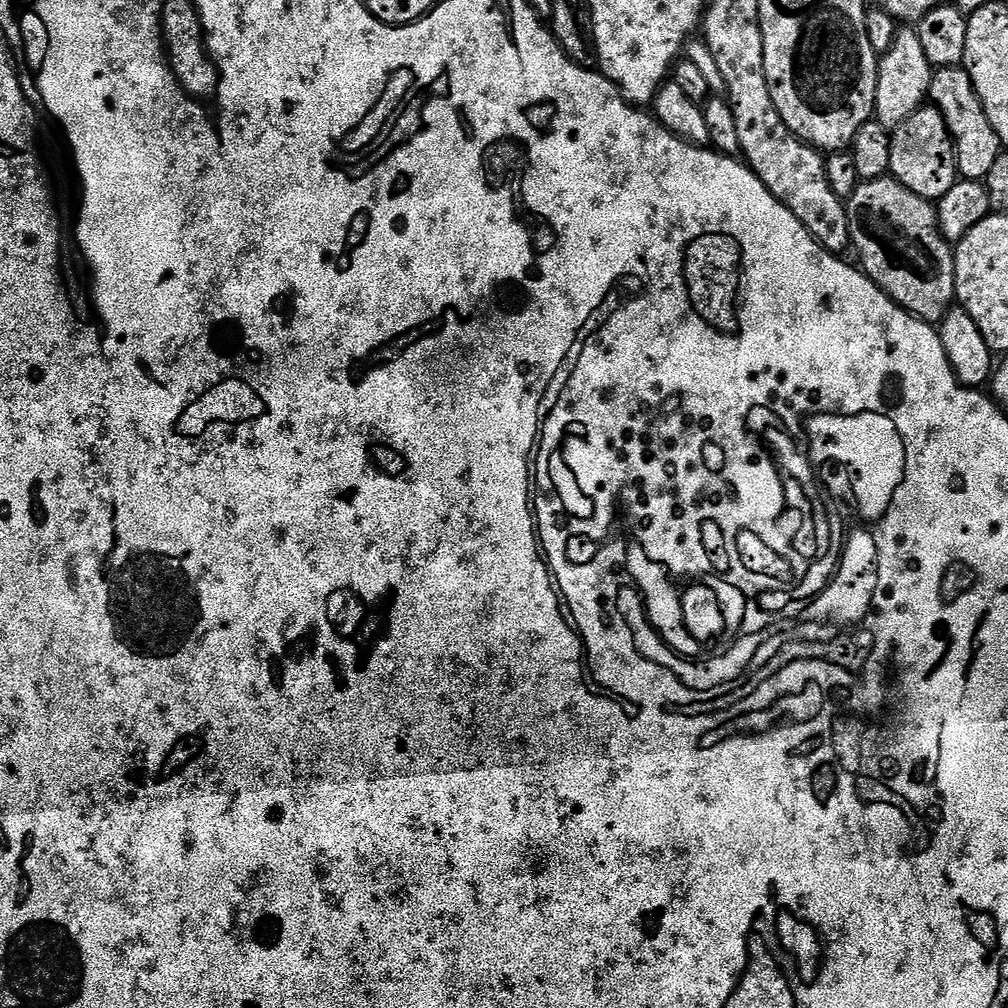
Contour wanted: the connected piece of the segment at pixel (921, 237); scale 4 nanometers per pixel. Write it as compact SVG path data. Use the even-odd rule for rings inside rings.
M894 178L865 180L846 202L850 222L851 247L860 255L859 267L899 308L905 308L928 324L936 326L948 315L956 300L956 253L940 231L938 208L933 201L914 194Z

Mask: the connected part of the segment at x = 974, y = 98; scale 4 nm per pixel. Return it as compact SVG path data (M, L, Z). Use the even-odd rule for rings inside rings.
M963 66L959 68L938 68L932 73L931 103L946 118L946 126L956 147L956 171L965 180L987 181L994 162L1001 154L1002 145L990 118L982 110L982 102L970 82L970 74Z

